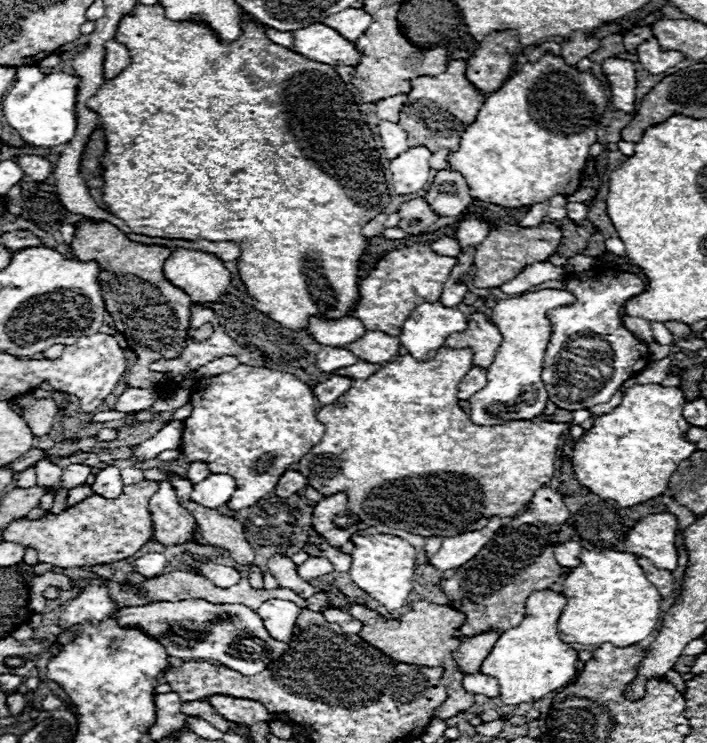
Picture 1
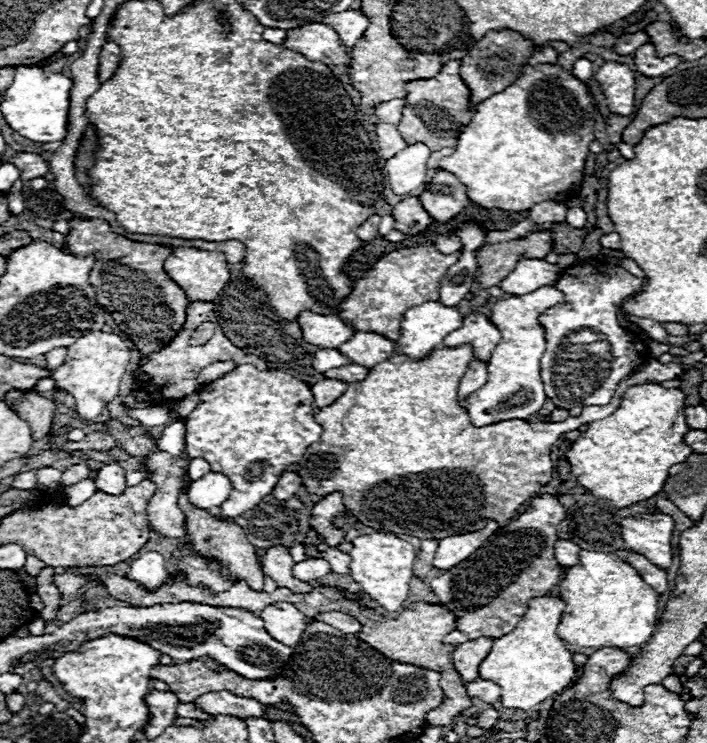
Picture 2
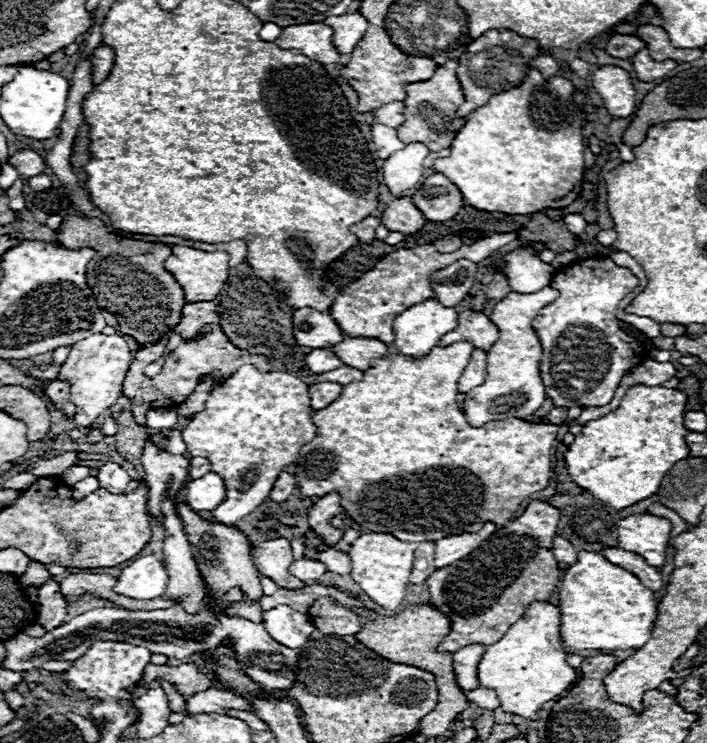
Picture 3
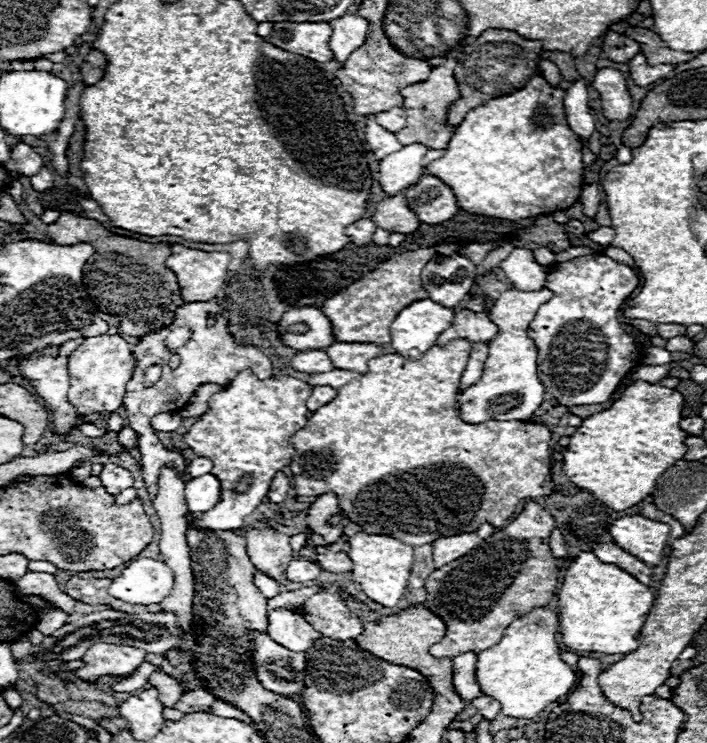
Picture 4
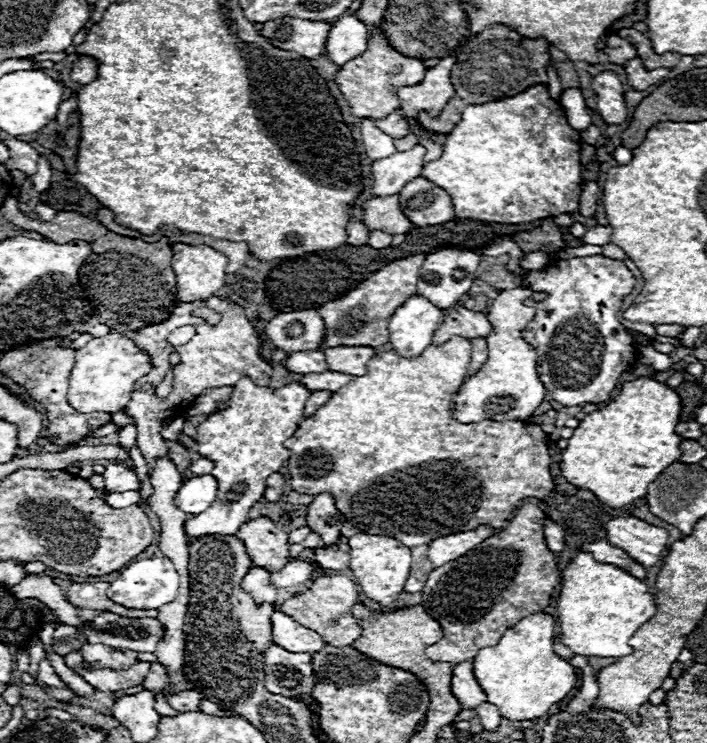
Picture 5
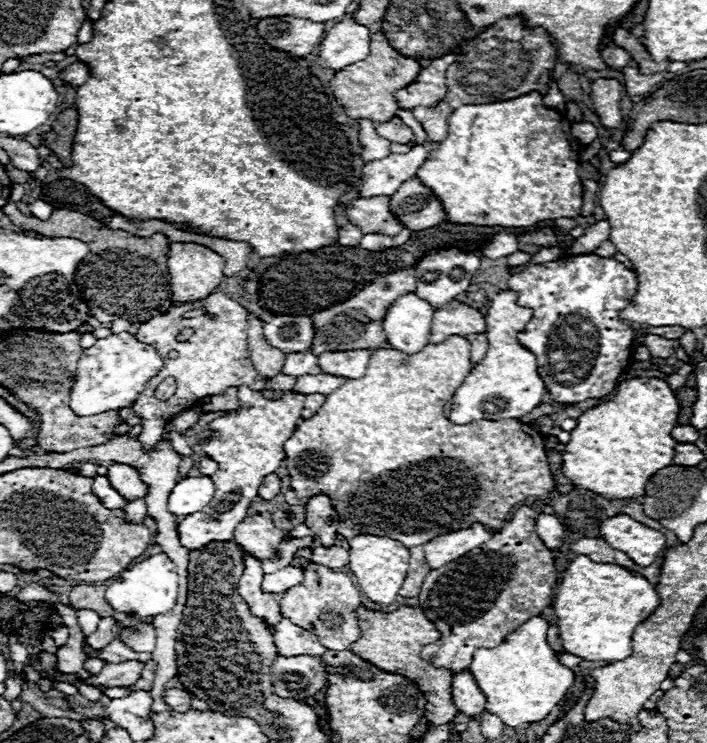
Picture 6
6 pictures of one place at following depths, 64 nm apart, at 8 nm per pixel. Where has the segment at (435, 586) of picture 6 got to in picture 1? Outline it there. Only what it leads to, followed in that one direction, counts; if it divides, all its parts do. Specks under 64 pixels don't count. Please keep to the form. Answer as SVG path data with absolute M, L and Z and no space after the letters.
M538 488L534 492L534 498L530 500L526 512L522 512L510 524L500 528L500 532L496 532L496 536L472 560L468 560L468 564L454 570L452 578L440 580L438 586L448 596L448 600L454 602L452 608L456 608L458 612L462 612L466 616L464 624L460 626L458 638L476 636L476 634L482 634L488 630L496 630L502 634L502 632L518 626L526 614L528 596L536 590L550 588L550 584L554 584L562 576L564 568L554 560L554 546L558 544L558 526L568 520L568 508L562 502L562 498L564 498L562 494L558 494L550 488Z

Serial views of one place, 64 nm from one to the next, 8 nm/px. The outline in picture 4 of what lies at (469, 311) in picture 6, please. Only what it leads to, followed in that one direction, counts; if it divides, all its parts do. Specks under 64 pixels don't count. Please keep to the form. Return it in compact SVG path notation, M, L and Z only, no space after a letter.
M462 308L462 310L454 312L452 328L448 328L448 332L440 334L436 338L436 344L444 346L454 338L464 338L470 342L488 344L488 340L492 336L496 336L496 332L498 332L498 328L492 324L492 320L488 318L486 312L472 312L472 310Z

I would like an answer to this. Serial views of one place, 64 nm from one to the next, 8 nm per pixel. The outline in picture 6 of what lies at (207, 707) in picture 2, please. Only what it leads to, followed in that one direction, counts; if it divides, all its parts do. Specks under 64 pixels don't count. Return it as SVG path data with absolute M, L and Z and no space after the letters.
M170 688L170 690L164 692L164 702L166 702L172 710L188 710L188 708L190 708L190 698L192 698L190 692L176 690L176 688Z

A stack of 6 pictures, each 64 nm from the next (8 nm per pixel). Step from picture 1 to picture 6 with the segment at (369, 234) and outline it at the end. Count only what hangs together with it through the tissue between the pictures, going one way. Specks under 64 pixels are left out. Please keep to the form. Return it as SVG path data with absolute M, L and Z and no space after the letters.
M346 224L338 232L338 244L340 246L358 246L362 240L362 230L354 224Z

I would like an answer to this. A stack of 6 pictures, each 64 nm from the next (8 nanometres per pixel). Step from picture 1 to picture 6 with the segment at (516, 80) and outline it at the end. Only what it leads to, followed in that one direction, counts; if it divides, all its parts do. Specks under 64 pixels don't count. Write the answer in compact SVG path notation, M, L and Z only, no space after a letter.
M530 92L506 102L462 104L448 118L448 136L416 172L442 202L446 220L452 224L525 228L556 218L576 218L582 208L582 182L578 176L578 142L570 134L570 120L542 106L542 96Z

